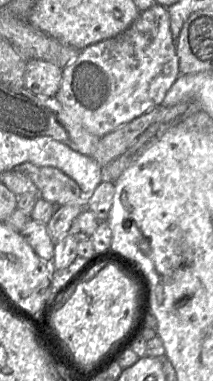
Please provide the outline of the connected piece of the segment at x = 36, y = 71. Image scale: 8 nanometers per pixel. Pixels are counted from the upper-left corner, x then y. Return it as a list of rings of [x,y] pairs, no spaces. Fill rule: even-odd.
[[[30,60],[24,73],[24,88],[37,96],[53,97],[60,88],[63,69],[44,60]]]

